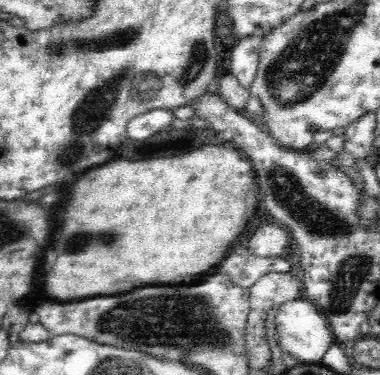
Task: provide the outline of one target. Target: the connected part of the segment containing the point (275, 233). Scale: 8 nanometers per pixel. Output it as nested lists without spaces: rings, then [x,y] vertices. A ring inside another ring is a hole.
[[[273,222],[268,226],[260,226],[251,236],[249,254],[258,257],[286,256],[292,248],[291,237],[287,229]]]

